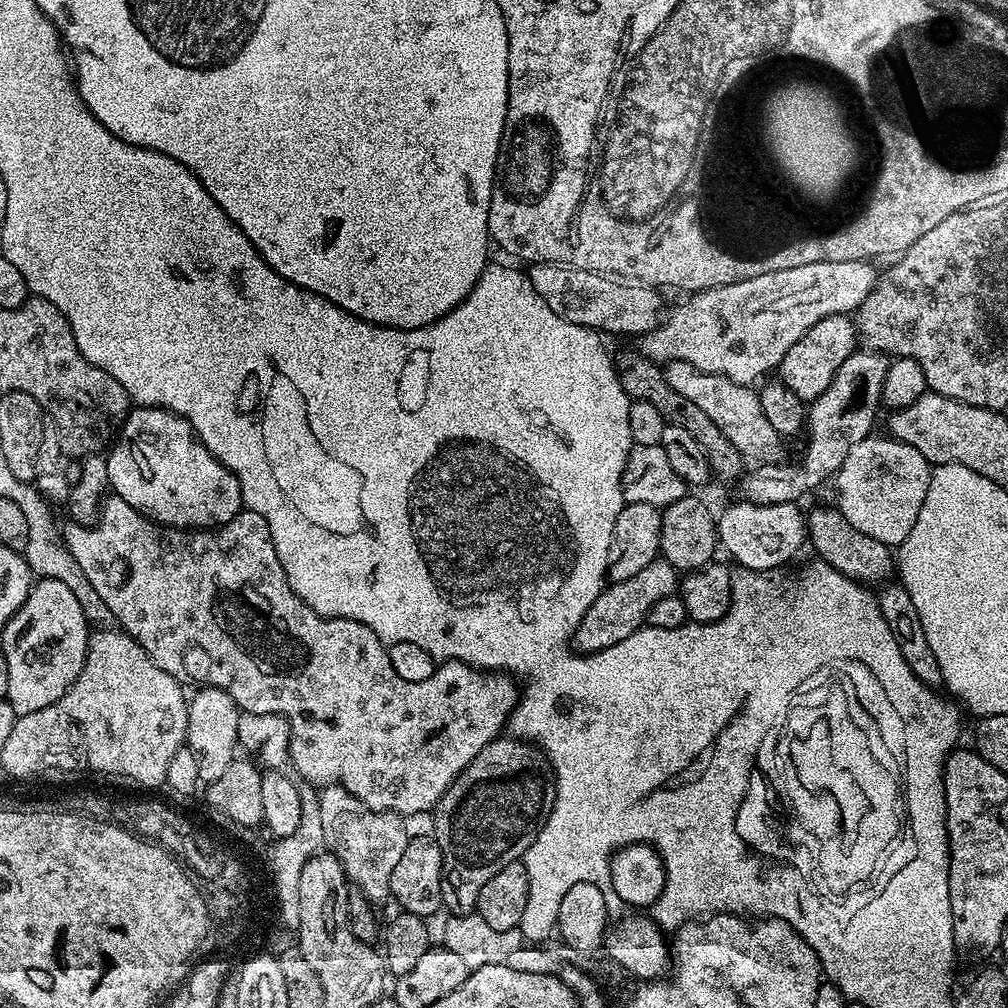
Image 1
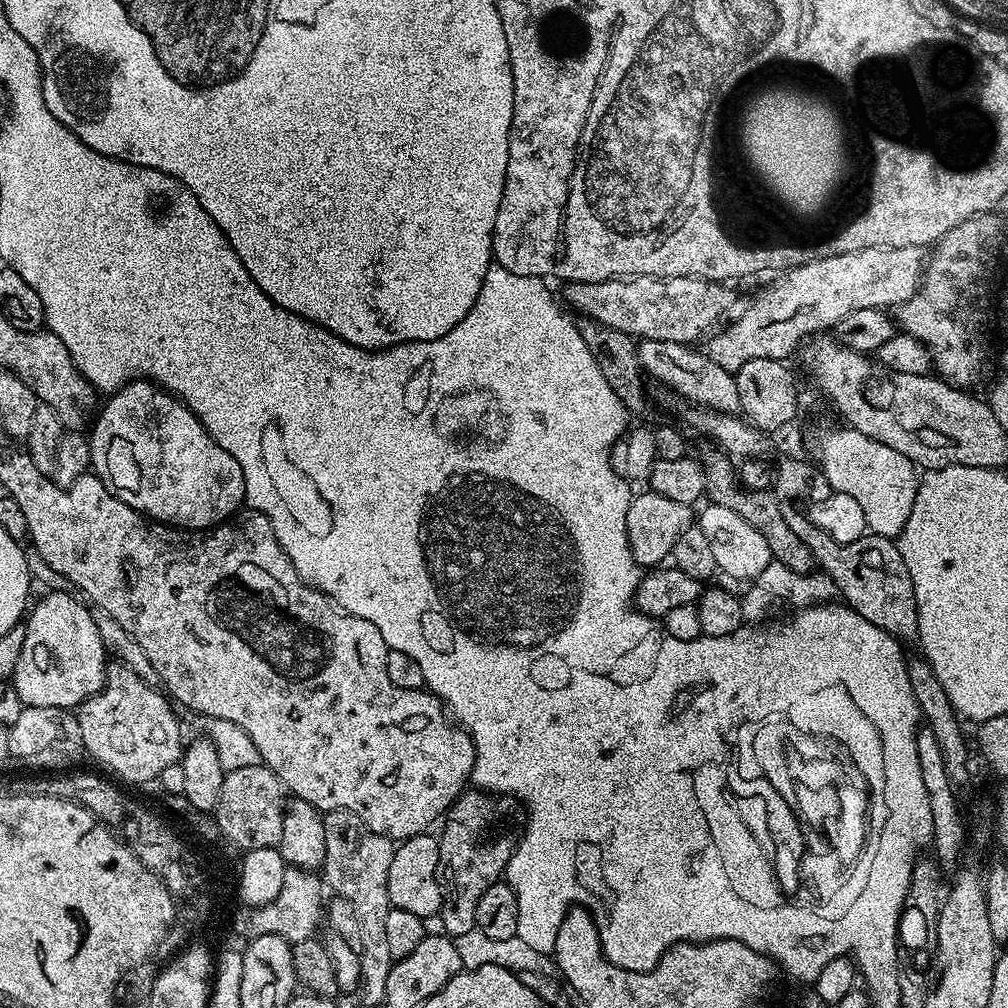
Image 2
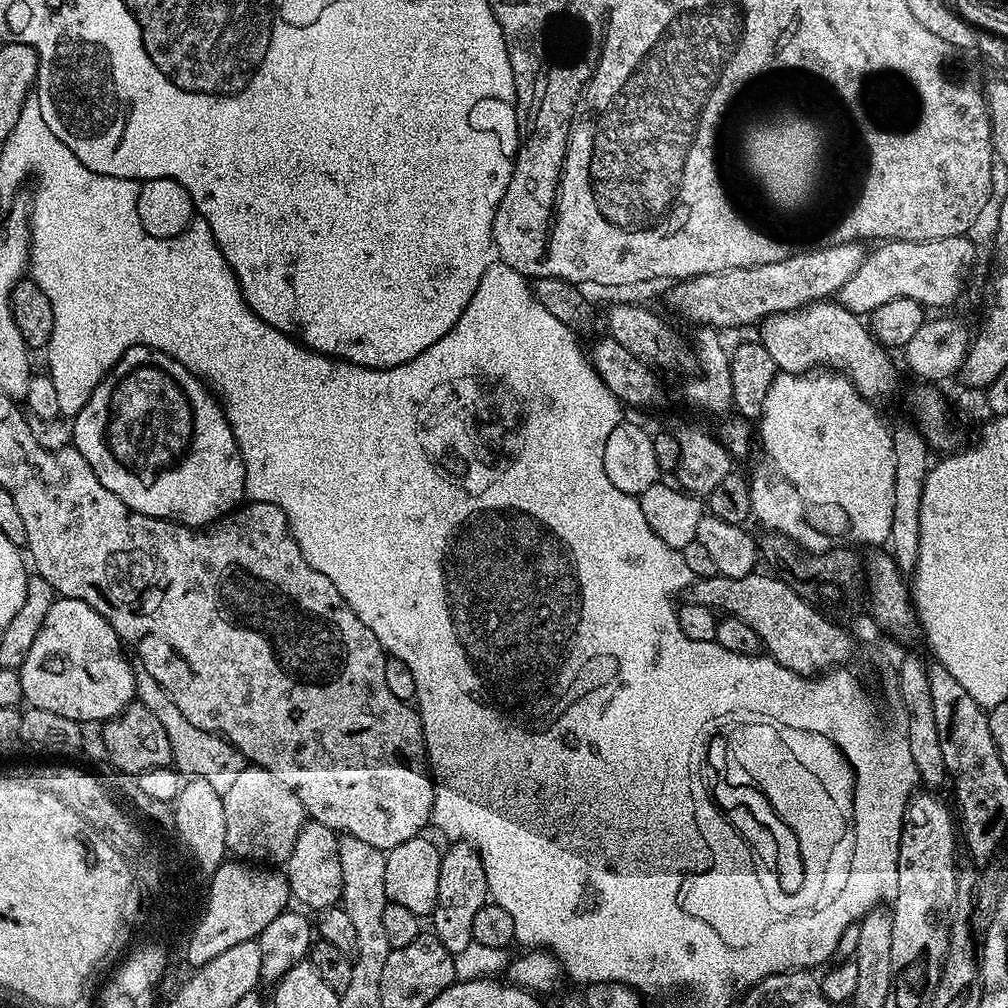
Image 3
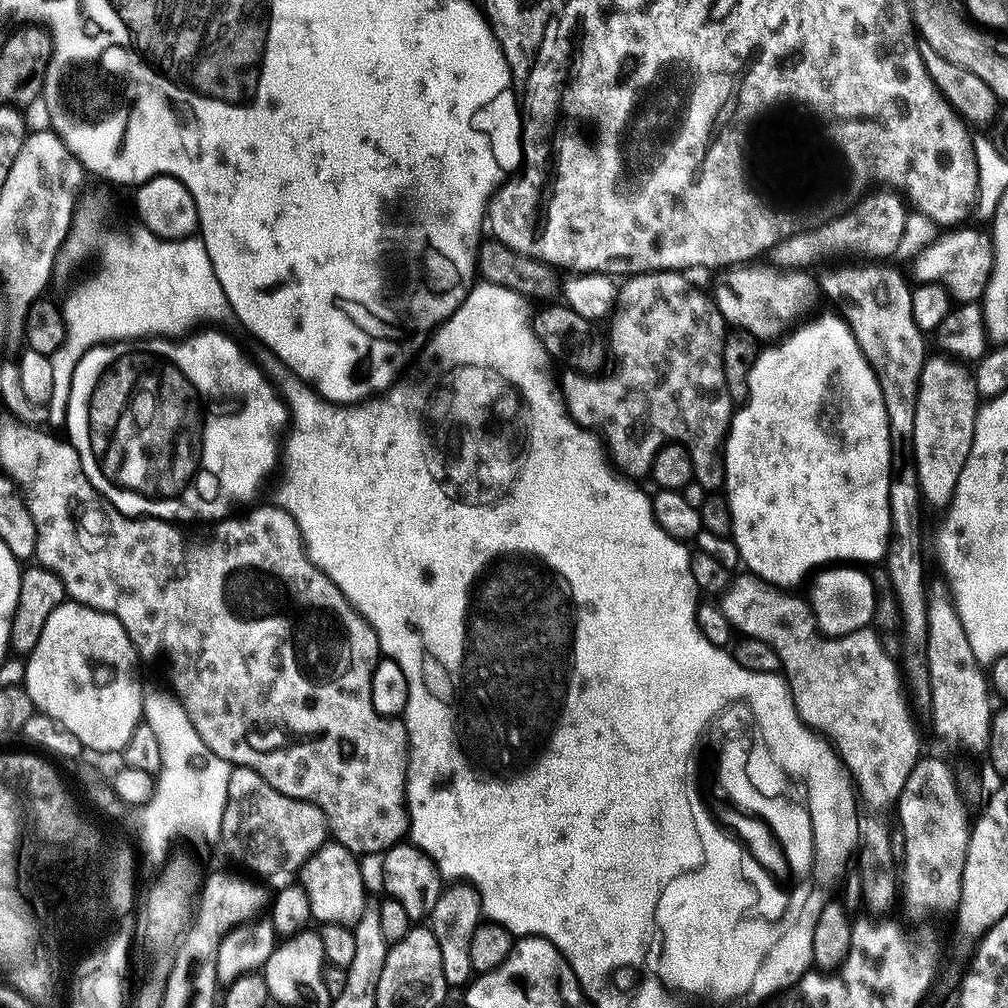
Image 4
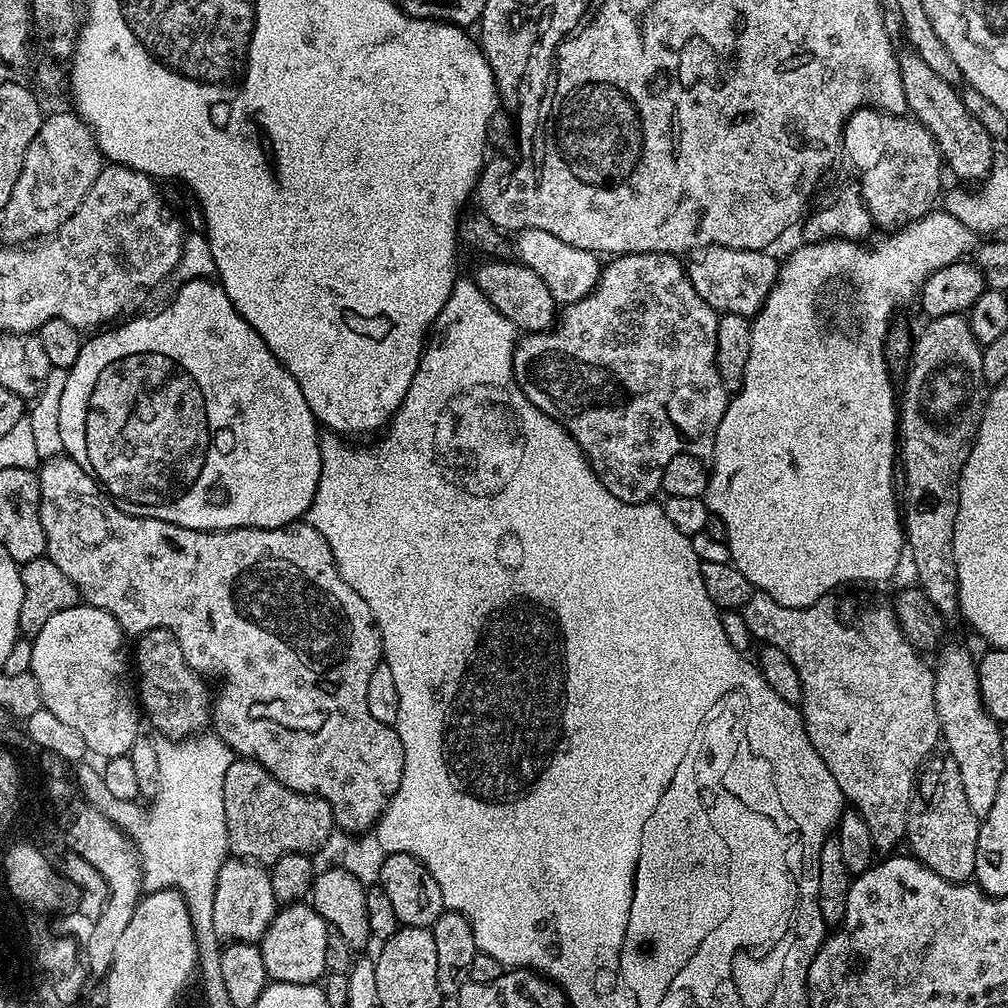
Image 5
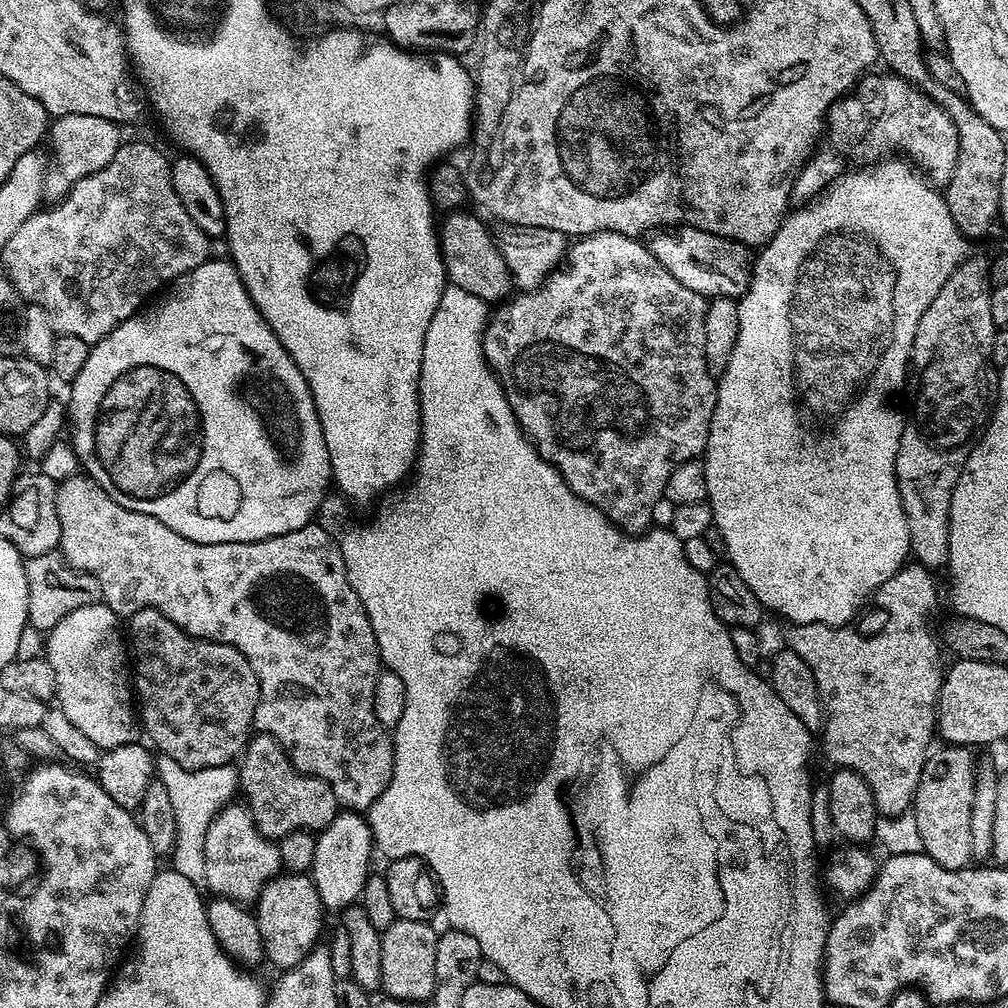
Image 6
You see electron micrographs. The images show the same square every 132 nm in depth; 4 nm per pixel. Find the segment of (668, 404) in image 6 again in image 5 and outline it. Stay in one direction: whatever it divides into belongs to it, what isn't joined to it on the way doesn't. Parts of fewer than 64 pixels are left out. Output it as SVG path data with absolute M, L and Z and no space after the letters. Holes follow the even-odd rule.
M630 252L609 260L612 261L603 265L600 281L590 295L567 305L551 330L531 333L530 339L544 344L544 348L533 356L517 351L512 366L517 377L524 378L532 364L528 376L537 380L540 388L532 380L523 381L528 401L539 405L541 392L556 407L559 423L580 445L605 486L622 502L643 504L640 496L628 496L628 488L624 488L624 484L636 484L636 476L640 476L640 472L636 472L636 468L640 468L640 464L636 464L636 460L640 460L640 448L648 448L648 452L656 448L656 456L668 452L668 448L681 448L701 458L711 457L716 451L718 426L730 403L730 393L716 365L720 316L694 290L685 265L680 265L675 255ZM584 404L592 404L592 408L600 404L600 408L608 408L608 416L612 416L612 408L624 408L624 424L580 424L580 408L584 408Z

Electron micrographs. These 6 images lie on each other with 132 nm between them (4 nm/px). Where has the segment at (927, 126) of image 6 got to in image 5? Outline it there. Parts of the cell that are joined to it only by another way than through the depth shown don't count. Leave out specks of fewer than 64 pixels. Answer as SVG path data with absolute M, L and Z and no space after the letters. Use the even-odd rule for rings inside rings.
M871 106L857 108L844 125L842 148L845 153L848 151L853 166L860 172L872 169L878 158L888 156L888 152L904 152L908 164L912 164L912 156L916 156L920 164L936 164L936 157L940 155L932 133L919 120L904 114L889 114Z

